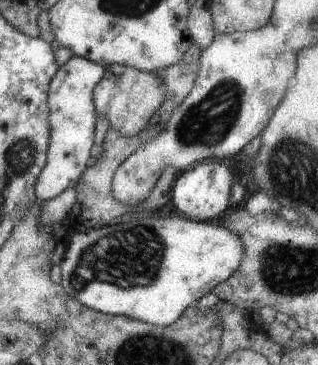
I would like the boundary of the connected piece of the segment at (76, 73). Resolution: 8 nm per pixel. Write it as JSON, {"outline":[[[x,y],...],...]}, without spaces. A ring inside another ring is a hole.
{"outline":[[[80,56],[68,58],[48,86],[48,156],[37,179],[36,200],[50,200],[70,189],[84,173],[93,149],[96,108],[93,106],[93,88],[105,76],[105,67]]]}

